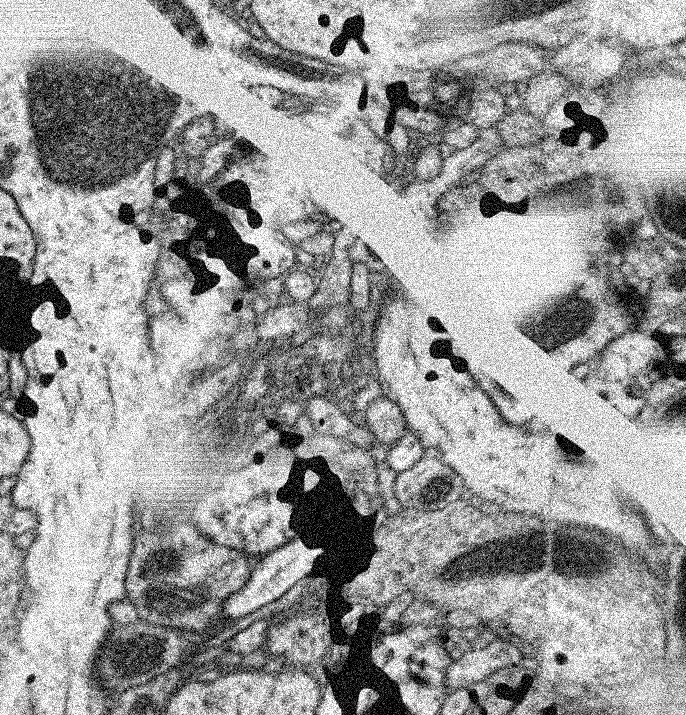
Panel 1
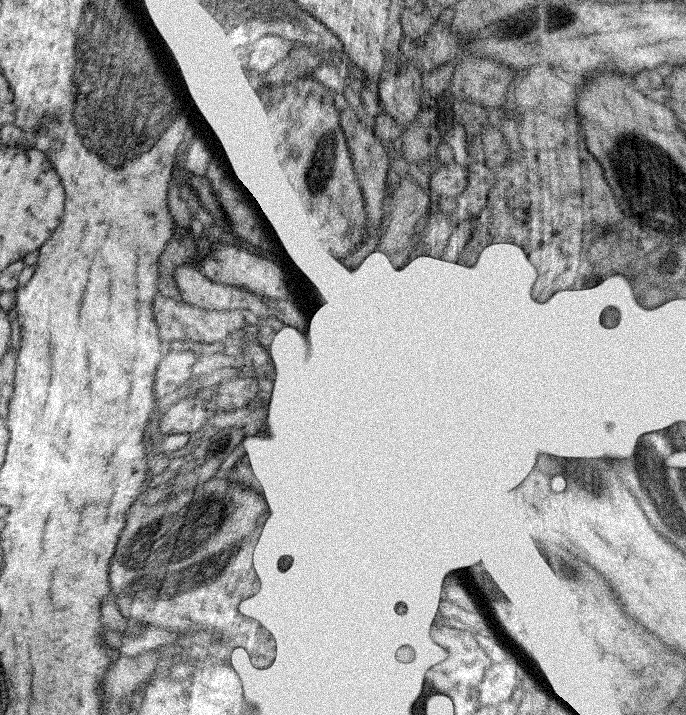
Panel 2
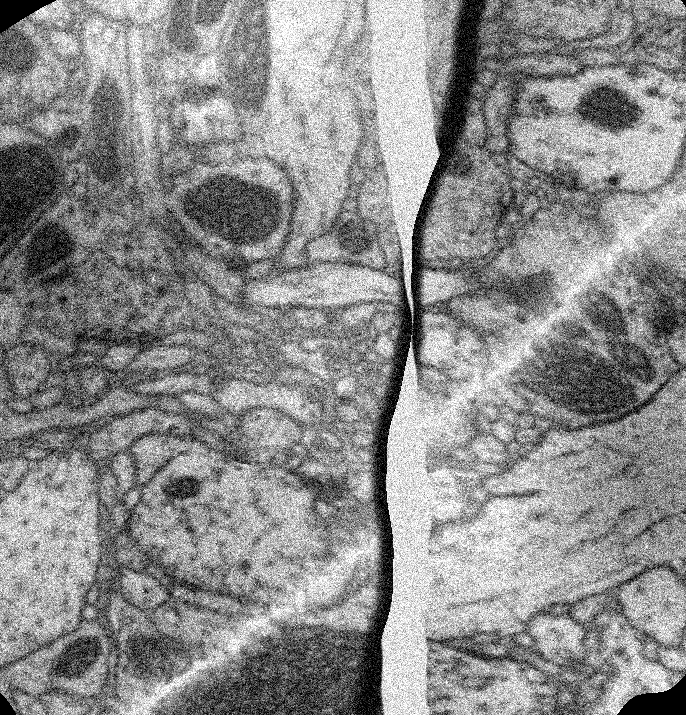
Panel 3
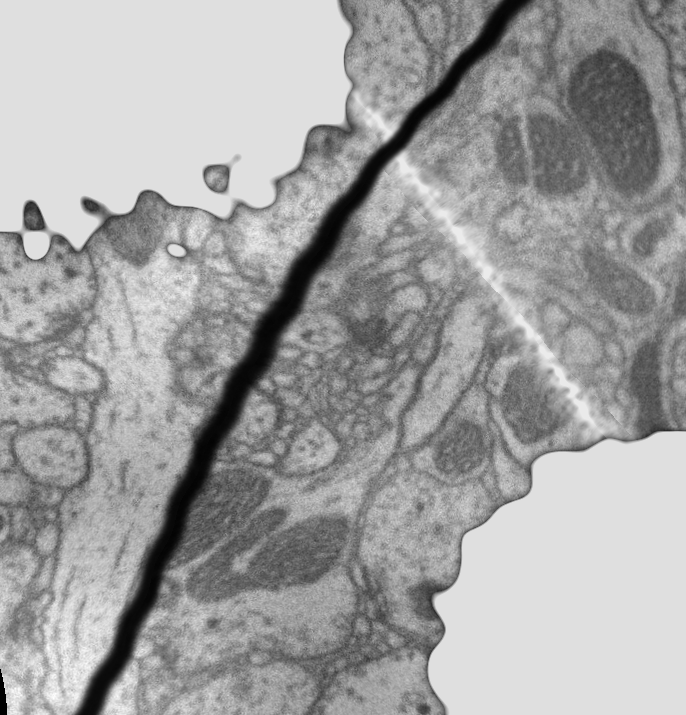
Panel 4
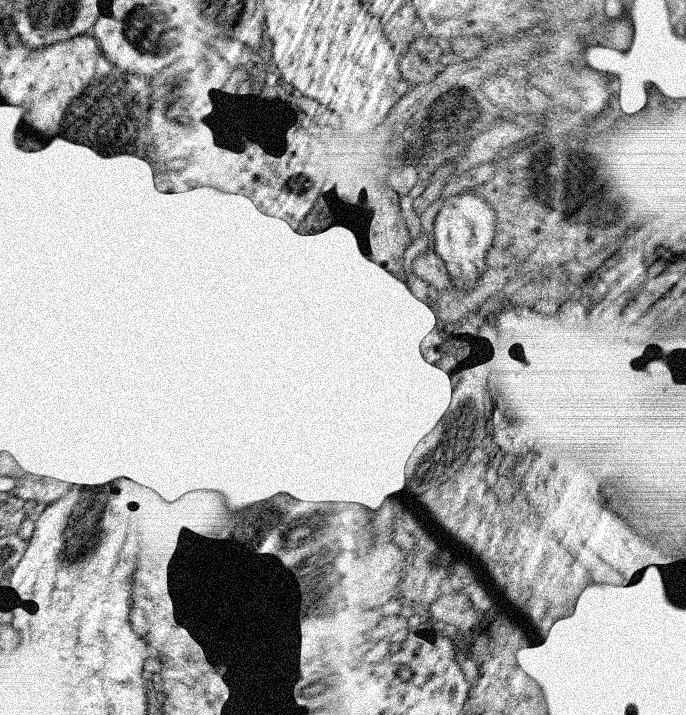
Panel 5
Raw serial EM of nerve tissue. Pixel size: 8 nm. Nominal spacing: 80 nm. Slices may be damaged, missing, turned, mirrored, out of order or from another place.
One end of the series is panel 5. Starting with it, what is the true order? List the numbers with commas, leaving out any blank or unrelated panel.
5, 4, 3, 2, 1

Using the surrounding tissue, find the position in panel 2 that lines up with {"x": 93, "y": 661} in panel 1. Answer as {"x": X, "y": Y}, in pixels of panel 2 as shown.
{"x": 68, "y": 638}

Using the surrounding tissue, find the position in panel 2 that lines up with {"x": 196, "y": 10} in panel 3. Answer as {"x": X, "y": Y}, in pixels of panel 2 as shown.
{"x": 660, "y": 448}

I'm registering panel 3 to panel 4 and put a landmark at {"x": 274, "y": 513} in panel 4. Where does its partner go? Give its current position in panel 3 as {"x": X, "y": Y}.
{"x": 508, "y": 336}

